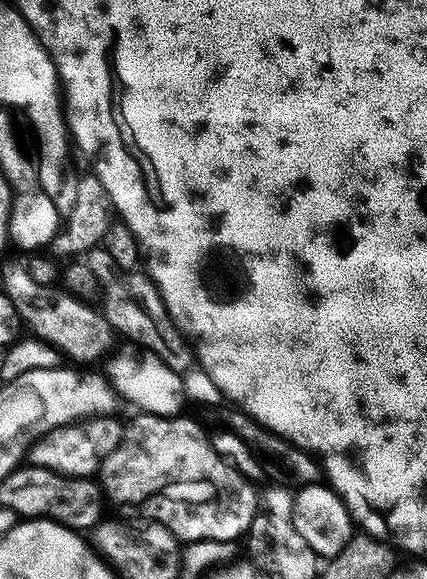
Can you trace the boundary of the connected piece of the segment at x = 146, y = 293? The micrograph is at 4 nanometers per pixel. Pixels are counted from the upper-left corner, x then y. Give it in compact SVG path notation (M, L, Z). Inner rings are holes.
M101 248L91 250L88 261L92 272L96 272L102 285L100 310L110 322L112 330L121 337L123 334L130 341L127 343L160 356L160 360L164 360L164 364L168 364L172 372L185 375L186 369L195 365L196 355L191 343L184 337L178 325L170 319L164 300L154 287L153 280L137 269L120 270L116 260L112 260L112 256L108 256L108 252Z

